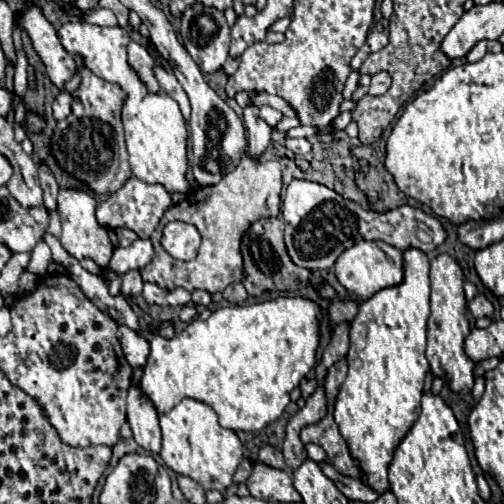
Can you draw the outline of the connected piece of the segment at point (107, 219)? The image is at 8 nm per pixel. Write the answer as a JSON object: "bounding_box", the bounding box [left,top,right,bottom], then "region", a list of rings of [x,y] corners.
{"bounding_box":[96,178,170,238],"region":[[[130,178],[118,192],[110,194],[98,208],[96,208],[96,220],[102,228],[128,228],[138,234],[138,238],[150,238],[156,224],[160,222],[162,214],[170,206],[170,194],[160,184],[146,184],[138,178]]]}

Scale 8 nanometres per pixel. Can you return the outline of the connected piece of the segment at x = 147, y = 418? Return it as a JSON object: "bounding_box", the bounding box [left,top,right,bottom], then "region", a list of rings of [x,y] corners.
{"bounding_box":[126,384,162,454],"region":[[[140,384],[130,386],[130,390],[128,390],[126,420],[130,422],[136,444],[152,454],[158,454],[160,438],[162,438],[160,426],[158,426],[158,414],[154,410],[154,406],[140,392]]]}

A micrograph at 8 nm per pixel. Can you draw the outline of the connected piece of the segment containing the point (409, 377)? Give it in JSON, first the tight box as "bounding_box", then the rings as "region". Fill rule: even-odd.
{"bounding_box":[334,248,430,494],"region":[[[410,248],[404,252],[404,282],[394,288],[384,288],[372,298],[360,302],[358,316],[350,326],[350,350],[348,350],[348,376],[338,392],[334,420],[340,428],[342,438],[346,440],[350,454],[358,460],[360,470],[364,472],[364,482],[378,494],[390,488],[388,484],[388,466],[392,462],[394,450],[412,428],[420,416],[420,398],[424,376],[428,372],[426,350],[426,322],[430,316],[430,262],[424,252]]]}

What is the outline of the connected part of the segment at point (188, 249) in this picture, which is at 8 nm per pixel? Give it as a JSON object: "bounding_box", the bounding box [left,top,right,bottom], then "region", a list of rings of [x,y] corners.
{"bounding_box":[162,228,200,260],"region":[[[164,228],[162,248],[178,260],[194,260],[200,246],[200,234],[194,228]]]}

